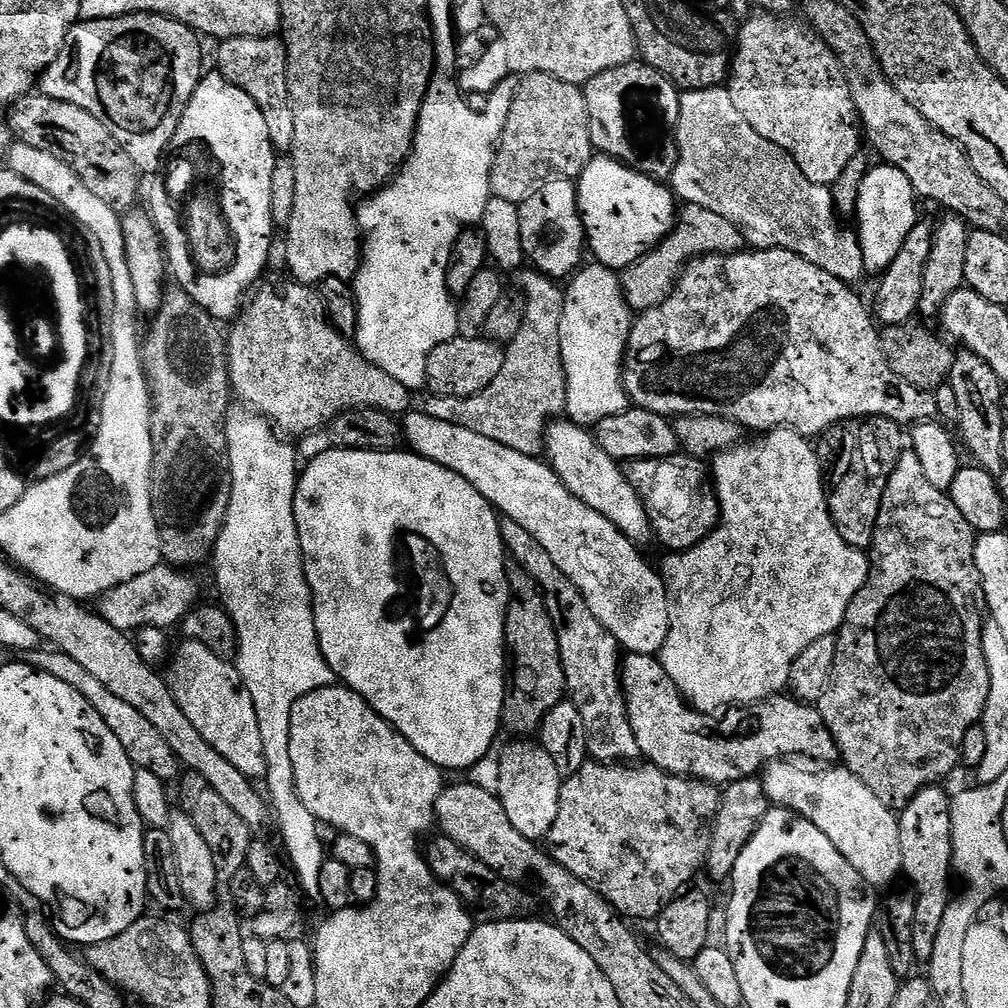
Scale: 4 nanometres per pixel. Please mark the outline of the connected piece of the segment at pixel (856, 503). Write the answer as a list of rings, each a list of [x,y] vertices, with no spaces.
[[[870,416],[867,418],[858,418],[858,444],[860,452],[854,452],[850,476],[842,482],[838,492],[834,491],[834,482],[826,482],[828,494],[828,509],[832,515],[834,526],[838,534],[850,546],[861,550],[871,549],[874,530],[878,522],[878,514],[882,506],[882,494],[886,490],[888,480],[884,477],[884,458],[878,456],[878,462],[872,462],[874,458],[862,456],[862,454],[872,454],[870,450],[874,448],[862,448],[862,446],[874,446],[874,444],[886,444],[886,472],[892,472],[898,462],[898,458],[906,450],[906,436],[902,433],[901,425],[895,420],[887,420],[885,416]]]

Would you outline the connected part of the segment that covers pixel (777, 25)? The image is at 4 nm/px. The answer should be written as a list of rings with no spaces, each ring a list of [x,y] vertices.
[[[763,10],[755,14],[757,16],[739,25],[734,41],[732,71],[726,84],[730,98],[734,106],[738,106],[738,114],[742,114],[742,118],[762,134],[762,138],[792,155],[810,182],[836,186],[848,163],[855,158],[860,140],[862,144],[862,125],[842,66],[830,46],[826,46],[816,29],[807,23],[799,24],[796,20],[788,20],[792,18],[787,15]]]

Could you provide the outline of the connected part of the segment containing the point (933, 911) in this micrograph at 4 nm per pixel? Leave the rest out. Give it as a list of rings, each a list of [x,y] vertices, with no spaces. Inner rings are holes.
[[[940,786],[920,789],[899,813],[902,876],[912,883],[916,905],[912,923],[912,941],[917,961],[926,962],[934,951],[938,934],[945,931],[944,916],[949,915],[948,879],[953,879],[951,803]],[[916,891],[916,892],[915,892]]]

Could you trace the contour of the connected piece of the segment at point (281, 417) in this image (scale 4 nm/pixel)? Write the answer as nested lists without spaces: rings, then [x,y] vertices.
[[[291,283],[262,285],[253,294],[252,301],[241,310],[232,333],[227,333],[228,382],[231,391],[235,395],[237,392],[245,405],[271,421],[281,433],[289,432],[284,433],[289,437],[312,432],[315,428],[323,429],[338,413],[349,408],[377,408],[379,412],[393,414],[406,411],[410,390],[402,386],[398,378],[390,378],[390,374],[370,363],[360,354],[355,343],[333,326],[315,287]]]

